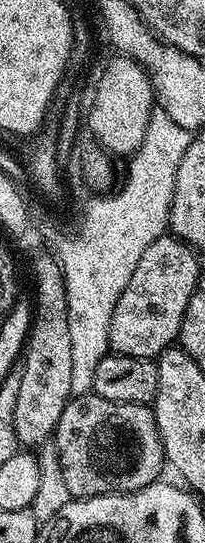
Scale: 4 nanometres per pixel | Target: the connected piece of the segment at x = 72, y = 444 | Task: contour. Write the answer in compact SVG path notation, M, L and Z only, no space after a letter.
M89 392L82 395L72 396L68 401L65 411L61 411L61 419L55 428L53 446L59 452L59 473L63 476L63 485L68 489L72 498L100 497L106 493L132 493L149 483L153 483L160 476L159 473L165 469L165 458L163 456L163 440L159 437L159 428L155 422L155 415L151 405L134 405L133 403L113 403L109 399L101 399L97 394Z

